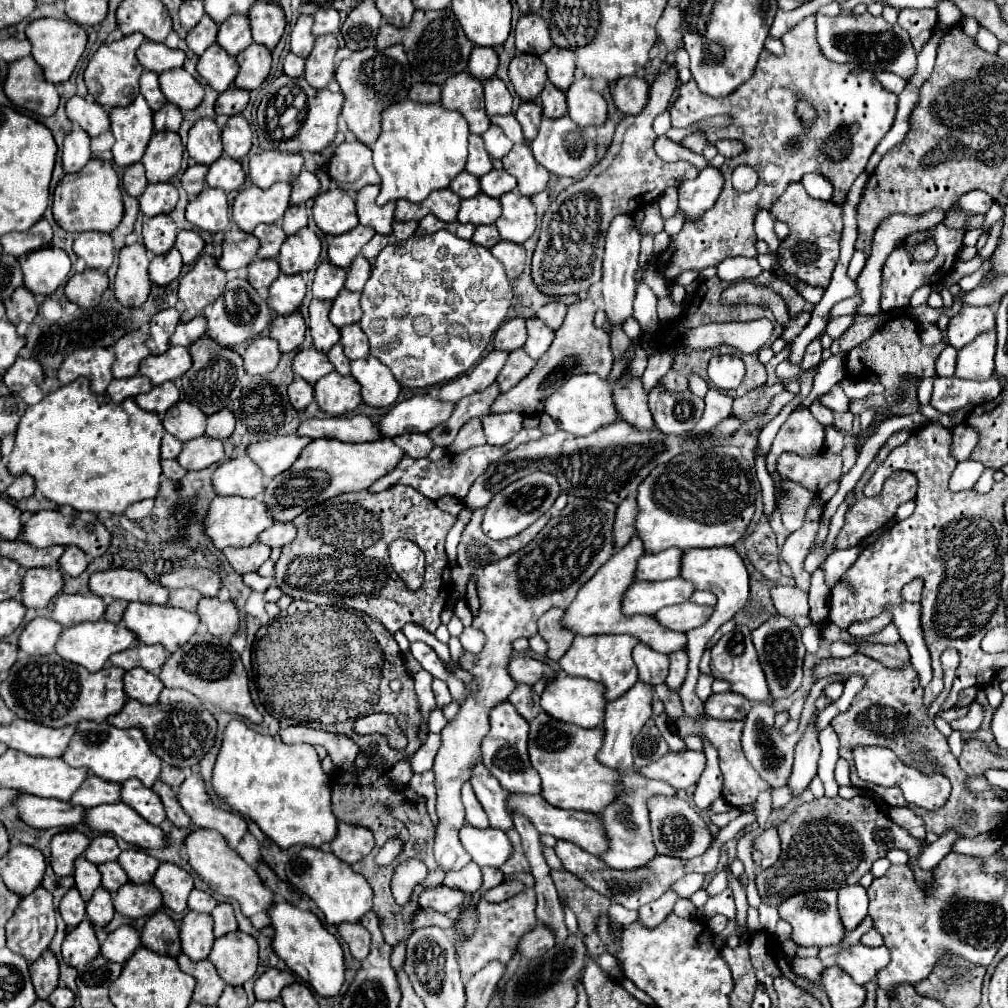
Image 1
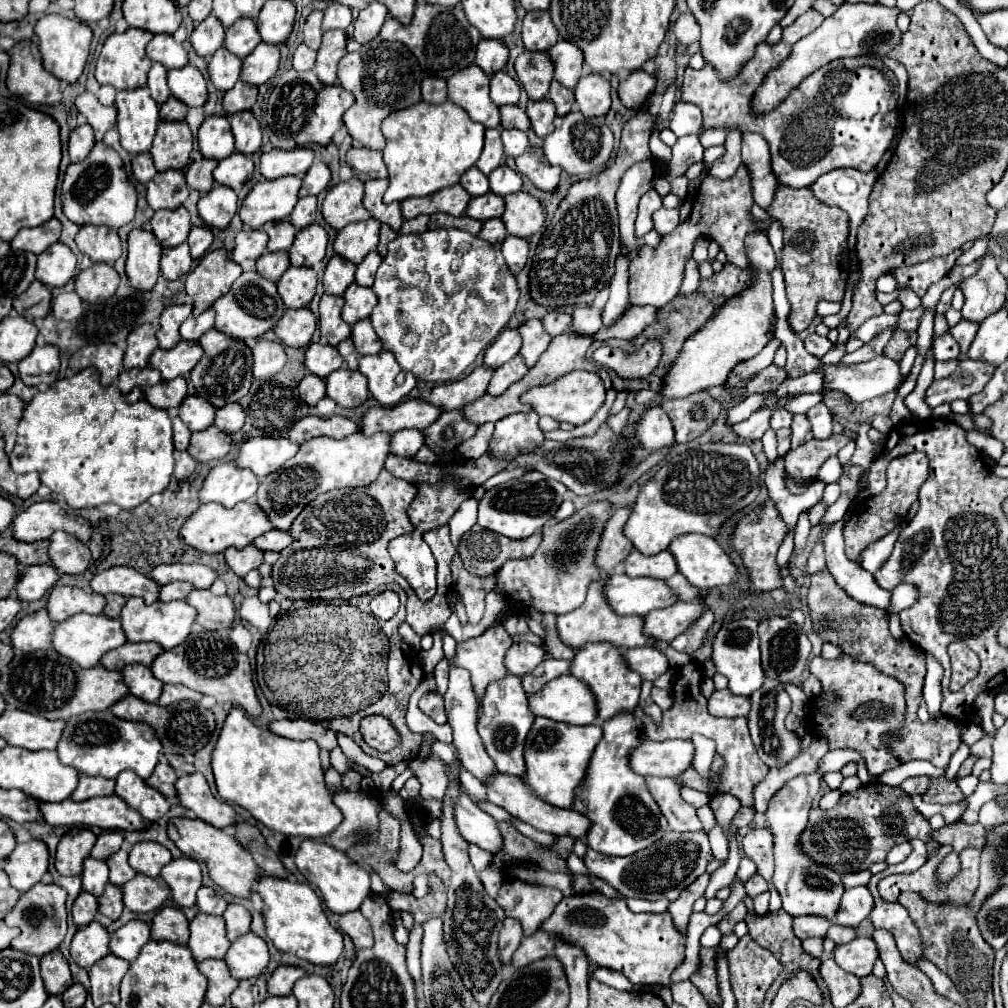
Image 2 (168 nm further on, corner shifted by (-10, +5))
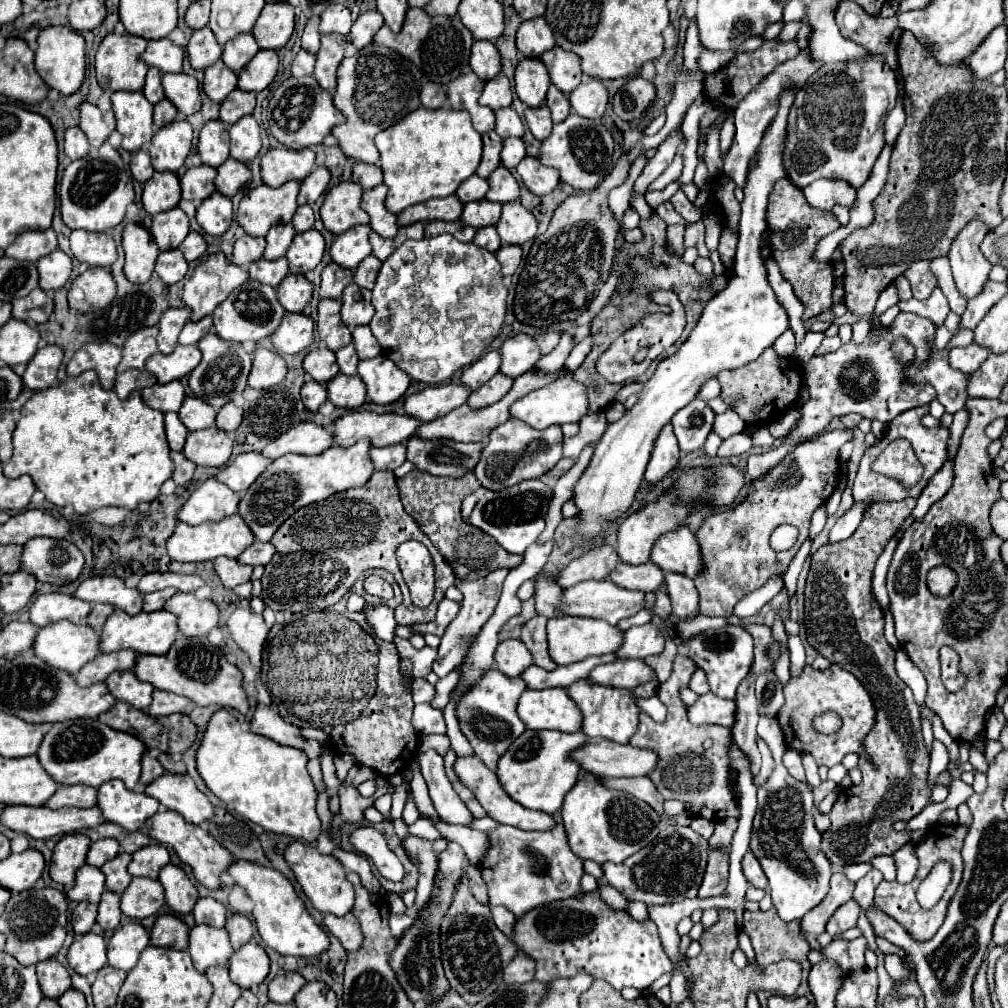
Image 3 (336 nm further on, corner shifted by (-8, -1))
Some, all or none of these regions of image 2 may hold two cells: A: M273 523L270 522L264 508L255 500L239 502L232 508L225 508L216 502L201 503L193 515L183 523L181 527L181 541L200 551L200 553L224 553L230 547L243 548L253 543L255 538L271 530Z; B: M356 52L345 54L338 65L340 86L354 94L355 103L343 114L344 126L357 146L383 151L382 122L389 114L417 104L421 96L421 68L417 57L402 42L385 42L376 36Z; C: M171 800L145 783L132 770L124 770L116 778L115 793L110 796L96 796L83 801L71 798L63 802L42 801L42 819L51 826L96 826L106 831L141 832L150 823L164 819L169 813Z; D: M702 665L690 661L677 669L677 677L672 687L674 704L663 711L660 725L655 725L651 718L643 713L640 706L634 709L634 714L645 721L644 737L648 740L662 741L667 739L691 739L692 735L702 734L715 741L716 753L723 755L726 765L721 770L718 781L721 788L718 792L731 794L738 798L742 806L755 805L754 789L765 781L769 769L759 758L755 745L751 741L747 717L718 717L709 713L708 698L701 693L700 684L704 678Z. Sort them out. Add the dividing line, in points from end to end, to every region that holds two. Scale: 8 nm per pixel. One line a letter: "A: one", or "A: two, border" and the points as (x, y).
A: one
B: one
C: two, border (115, 793), (132, 807), (149, 823)
D: one

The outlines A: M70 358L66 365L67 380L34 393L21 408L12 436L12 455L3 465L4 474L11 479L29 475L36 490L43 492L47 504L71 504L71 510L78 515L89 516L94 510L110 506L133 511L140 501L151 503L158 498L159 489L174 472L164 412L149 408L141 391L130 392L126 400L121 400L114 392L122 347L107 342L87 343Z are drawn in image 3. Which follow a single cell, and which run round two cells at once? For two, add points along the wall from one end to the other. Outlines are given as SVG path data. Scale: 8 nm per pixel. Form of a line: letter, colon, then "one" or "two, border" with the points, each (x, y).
A: two, border (68, 377), (90, 369), (95, 373), (100, 385), (104, 389), (113, 390)

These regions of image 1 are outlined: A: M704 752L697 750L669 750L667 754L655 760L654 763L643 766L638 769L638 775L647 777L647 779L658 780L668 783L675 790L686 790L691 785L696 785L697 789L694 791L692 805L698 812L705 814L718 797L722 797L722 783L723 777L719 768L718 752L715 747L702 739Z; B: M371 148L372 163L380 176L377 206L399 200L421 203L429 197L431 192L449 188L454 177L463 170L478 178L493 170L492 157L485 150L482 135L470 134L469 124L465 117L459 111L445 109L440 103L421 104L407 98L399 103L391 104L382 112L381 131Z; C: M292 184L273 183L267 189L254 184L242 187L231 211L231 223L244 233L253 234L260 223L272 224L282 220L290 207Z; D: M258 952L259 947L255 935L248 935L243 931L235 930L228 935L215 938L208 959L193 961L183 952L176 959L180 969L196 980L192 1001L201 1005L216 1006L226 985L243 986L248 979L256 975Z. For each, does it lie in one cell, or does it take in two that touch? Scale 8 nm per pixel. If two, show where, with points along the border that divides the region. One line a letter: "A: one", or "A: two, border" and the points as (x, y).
A: two, border (704, 752), (705, 764), (696, 784)
B: two, border (470, 134), (467, 137), (466, 169)
C: one
D: two, border (207, 960), (214, 966), (216, 972), (226, 984)

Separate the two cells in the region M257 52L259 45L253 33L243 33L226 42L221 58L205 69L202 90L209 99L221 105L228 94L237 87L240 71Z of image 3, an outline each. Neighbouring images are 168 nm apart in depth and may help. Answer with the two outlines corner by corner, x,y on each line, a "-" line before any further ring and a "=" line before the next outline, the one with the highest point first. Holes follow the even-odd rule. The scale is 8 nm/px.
243,33
226,42
220,60
232,72
239,74
257,52
259,52
259,45
253,33
=
220,59
205,69
204,76
202,90
209,99
220,105
227,98
228,94
235,90
239,79
239,74
232,72

